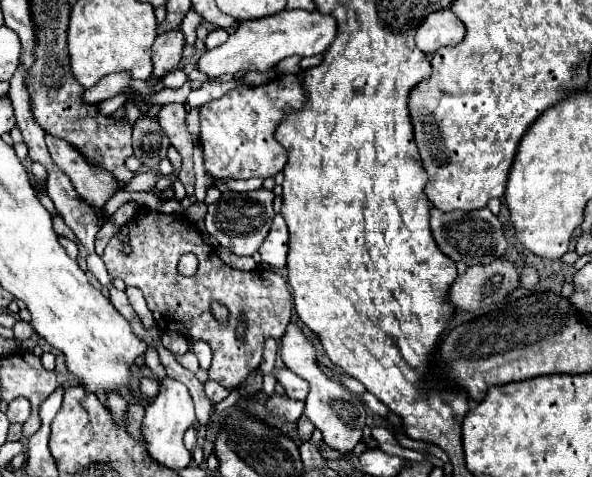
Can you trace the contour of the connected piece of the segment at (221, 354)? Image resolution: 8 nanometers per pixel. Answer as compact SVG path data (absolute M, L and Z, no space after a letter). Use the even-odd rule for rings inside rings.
M139 209L135 217L127 221L131 253L121 253L121 241L111 237L103 253L105 267L109 275L121 277L125 285L139 287L147 299L147 305L155 317L161 331L175 331L183 337L203 339L213 349L213 361L209 367L209 379L219 381L223 387L233 389L245 377L255 371L261 363L263 343L269 337L283 337L283 331L291 319L291 293L287 281L271 269L255 271L235 271L225 265L213 251L207 247L183 215L157 215L155 211ZM183 253L195 253L199 259L197 275L183 277L177 273L177 261ZM211 301L221 301L231 317L227 325L217 323L211 313ZM245 323L245 335L237 337L237 325Z

